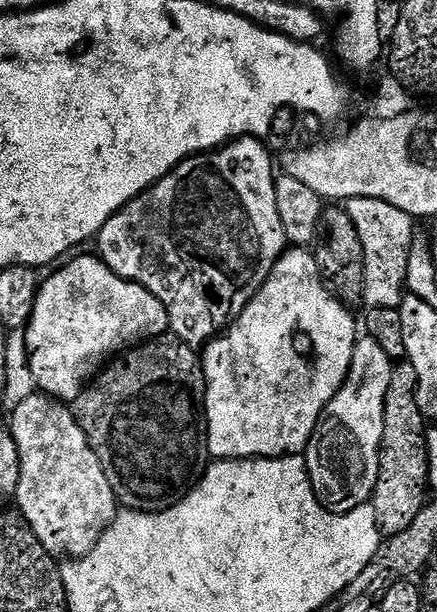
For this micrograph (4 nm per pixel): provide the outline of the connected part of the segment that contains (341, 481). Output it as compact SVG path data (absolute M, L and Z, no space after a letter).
M363 341L362 353L354 353L353 362L358 365L358 375L350 386L342 392L339 407L331 411L315 428L314 442L310 444L311 456L306 456L307 473L311 477L311 489L316 503L327 515L344 515L353 509L364 506L374 496L379 476L379 446L383 436L383 417L385 415L385 393L389 389L392 360L381 353L370 342Z

